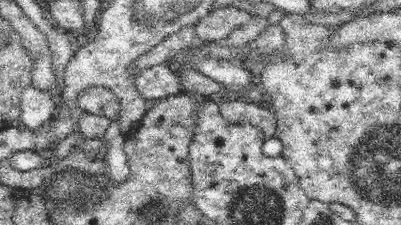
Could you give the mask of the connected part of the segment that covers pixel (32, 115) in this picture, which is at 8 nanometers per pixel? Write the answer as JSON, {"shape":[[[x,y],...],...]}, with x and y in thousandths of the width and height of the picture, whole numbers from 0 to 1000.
{"shape":[[[72,378],[52,422],[47,529],[65,569],[90,578],[105,547],[127,533],[140,462],[142,427],[127,400],[97,400]]]}

